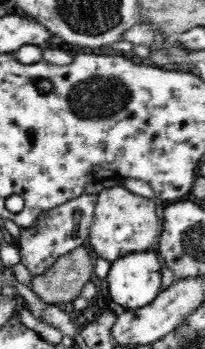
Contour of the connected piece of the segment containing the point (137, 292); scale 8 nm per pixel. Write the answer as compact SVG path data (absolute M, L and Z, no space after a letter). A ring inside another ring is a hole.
M131 252L130 255L121 256L119 260L111 262L107 274L107 286L109 298L113 302L113 307L117 310L138 309L151 304L152 300L161 290L161 268L164 265L157 252Z

